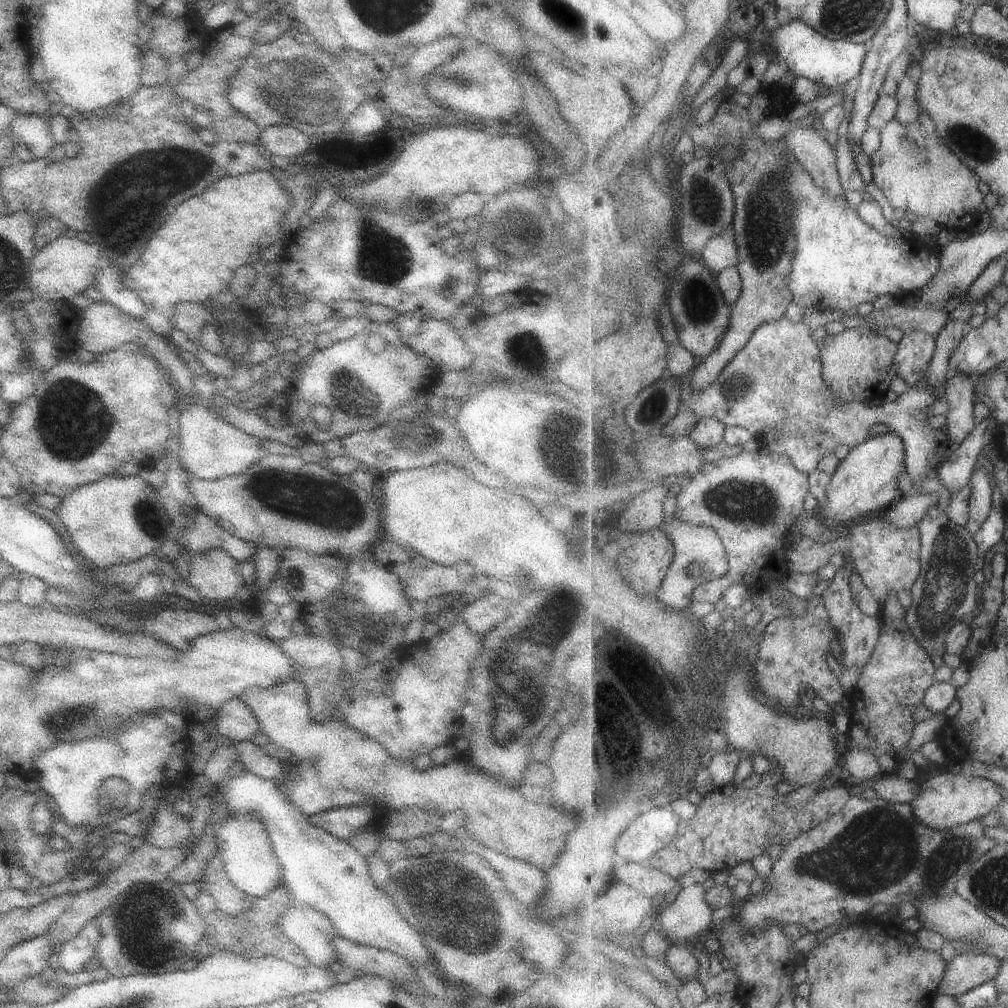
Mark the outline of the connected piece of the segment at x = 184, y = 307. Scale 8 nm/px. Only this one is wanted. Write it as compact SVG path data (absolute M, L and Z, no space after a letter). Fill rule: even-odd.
M183 302L176 305L174 313L175 328L182 330L194 345L200 345L204 324L213 318L202 303Z

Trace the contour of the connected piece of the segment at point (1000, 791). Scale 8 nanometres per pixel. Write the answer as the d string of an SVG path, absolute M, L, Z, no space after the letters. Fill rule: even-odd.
M943 768L936 776L929 778L922 785L922 792L911 802L915 807L916 816L928 826L938 830L948 830L967 825L969 822L988 816L1002 800L1005 799L1005 789L994 780L948 773Z

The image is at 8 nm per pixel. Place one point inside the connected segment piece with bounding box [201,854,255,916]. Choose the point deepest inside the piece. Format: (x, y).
(231, 900)

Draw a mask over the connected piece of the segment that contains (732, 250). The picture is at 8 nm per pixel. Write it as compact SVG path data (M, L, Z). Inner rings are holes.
M733 228L714 237L703 250L701 258L716 274L731 266L738 266L739 243Z

